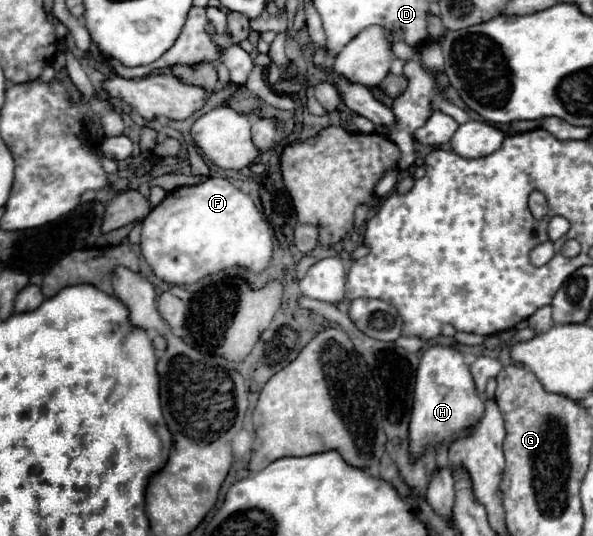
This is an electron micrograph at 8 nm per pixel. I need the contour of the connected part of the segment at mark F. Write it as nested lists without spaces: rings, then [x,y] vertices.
[[[208,177],[190,187],[178,187],[142,221],[142,255],[154,275],[170,285],[190,285],[224,267],[244,267],[262,273],[272,257],[272,227],[254,201],[228,179]]]

